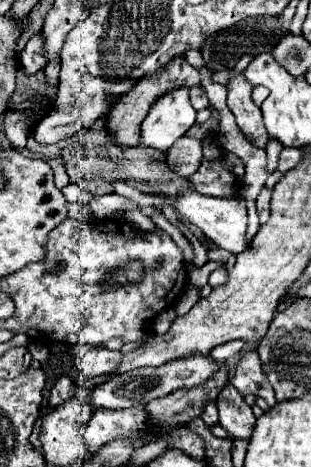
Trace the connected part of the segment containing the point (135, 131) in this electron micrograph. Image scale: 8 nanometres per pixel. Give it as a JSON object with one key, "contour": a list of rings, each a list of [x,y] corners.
{"contour":[[[175,56],[167,66],[163,66],[155,76],[145,76],[141,78],[109,112],[107,118],[107,128],[109,132],[115,136],[115,142],[119,146],[137,146],[141,140],[141,122],[145,120],[151,104],[165,92],[177,88],[177,86],[195,86],[201,82],[201,72],[197,68],[193,68],[185,56]]]}

